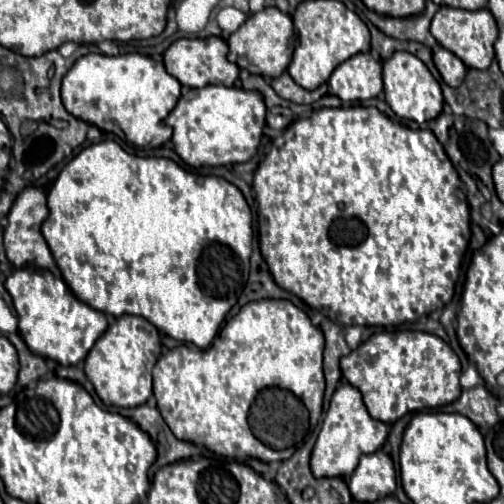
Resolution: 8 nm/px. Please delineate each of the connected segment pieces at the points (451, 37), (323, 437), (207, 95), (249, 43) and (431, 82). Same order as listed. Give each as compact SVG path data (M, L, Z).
M440 7L432 19L430 33L444 49L452 51L466 67L488 69L494 59L494 41L498 37L498 29L488 9L464 11L464 9L454 9L454 7Z
M342 383L338 387L338 391L332 395L328 413L324 417L320 435L318 435L314 451L312 451L312 461L310 461L312 475L316 479L322 479L322 477L346 479L346 477L350 477L354 473L354 467L358 465L360 455L378 451L384 445L386 437L388 437L388 427L382 421L376 421L370 417L360 391L348 383Z
M224 85L188 89L168 115L168 125L174 129L174 151L190 167L220 167L230 163L246 163L258 151L262 129L266 125L264 115L266 107L258 91L244 91L240 87Z
M264 7L262 11L246 17L246 21L228 37L228 45L228 59L236 63L240 69L246 69L262 77L278 77L282 75L282 71L286 71L296 45L292 17L276 7Z
M406 51L394 53L390 59L384 61L382 75L384 75L384 99L398 117L412 119L422 125L440 115L442 105L444 105L440 83L432 77L428 67L418 57L414 57L412 53L406 53Z

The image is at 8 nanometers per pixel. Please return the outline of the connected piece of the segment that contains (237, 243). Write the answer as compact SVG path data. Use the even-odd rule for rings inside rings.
M102 141L96 145L86 147L80 155L76 155L58 175L56 183L48 191L48 219L42 225L42 235L54 255L54 261L58 263L62 271L62 279L74 291L74 295L102 311L114 317L120 317L124 313L128 315L140 315L148 319L156 329L164 331L172 339L194 343L200 349L206 349L212 339L216 337L226 313L236 305L246 281L248 281L248 267L250 267L250 255L252 255L252 213L242 197L240 189L232 183L220 179L220 177L202 177L202 183L198 183L198 177L182 167L178 167L172 159L158 159L158 157L136 157L128 155L118 143L114 141Z

